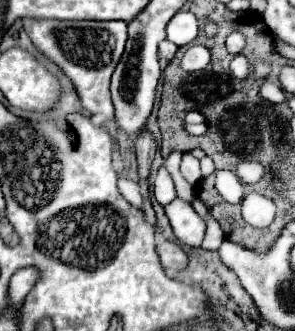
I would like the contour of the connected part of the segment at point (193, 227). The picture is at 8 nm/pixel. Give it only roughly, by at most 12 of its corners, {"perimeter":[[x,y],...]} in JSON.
{"perimeter":[[186,200],[164,206],[176,238],[192,248],[204,240],[206,222]]}

